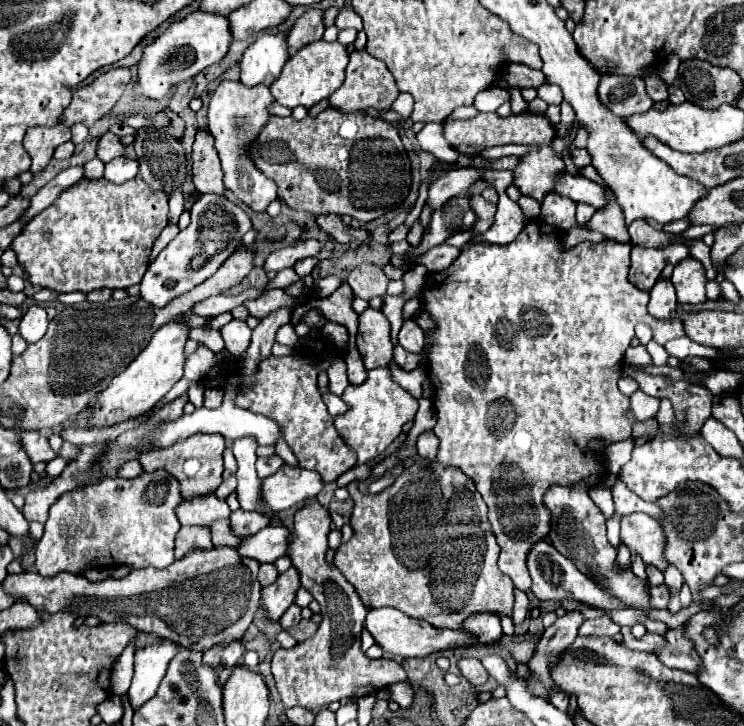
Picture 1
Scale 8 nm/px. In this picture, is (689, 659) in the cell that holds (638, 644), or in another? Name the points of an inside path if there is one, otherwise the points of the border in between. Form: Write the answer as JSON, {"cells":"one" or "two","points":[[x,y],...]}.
{"cells":"two","points":[[655,653],[656,651],[659,651],[660,649],[667,647],[667,639],[663,635]]}

